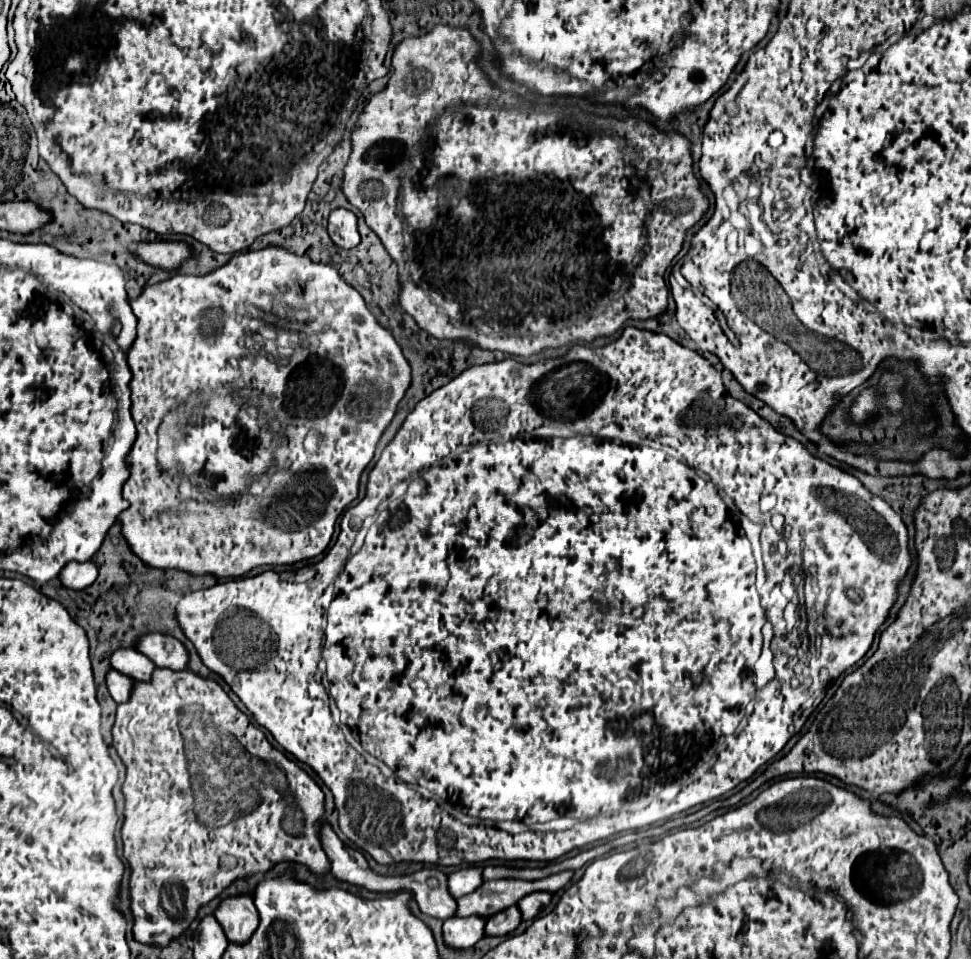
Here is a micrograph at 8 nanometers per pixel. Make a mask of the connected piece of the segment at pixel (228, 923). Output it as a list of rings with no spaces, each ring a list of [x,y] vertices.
[[[238,894],[224,898],[214,912],[216,920],[224,928],[230,942],[246,942],[258,926],[258,912],[252,902],[252,894]]]

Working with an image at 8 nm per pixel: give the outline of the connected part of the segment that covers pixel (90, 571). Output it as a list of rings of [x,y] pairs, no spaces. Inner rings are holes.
[[[70,562],[62,568],[60,580],[66,588],[84,590],[98,578],[98,568],[94,562]]]

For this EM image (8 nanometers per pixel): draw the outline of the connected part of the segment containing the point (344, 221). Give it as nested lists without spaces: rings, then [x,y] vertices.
[[[334,208],[328,216],[328,234],[340,248],[354,248],[360,242],[356,214],[346,208]]]

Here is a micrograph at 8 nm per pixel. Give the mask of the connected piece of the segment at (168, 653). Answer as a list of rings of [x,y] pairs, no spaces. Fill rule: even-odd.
[[[160,632],[144,634],[144,636],[140,636],[136,650],[142,652],[144,656],[148,656],[158,668],[170,668],[170,670],[188,668],[190,654],[188,654],[186,646],[172,636],[164,636]]]

